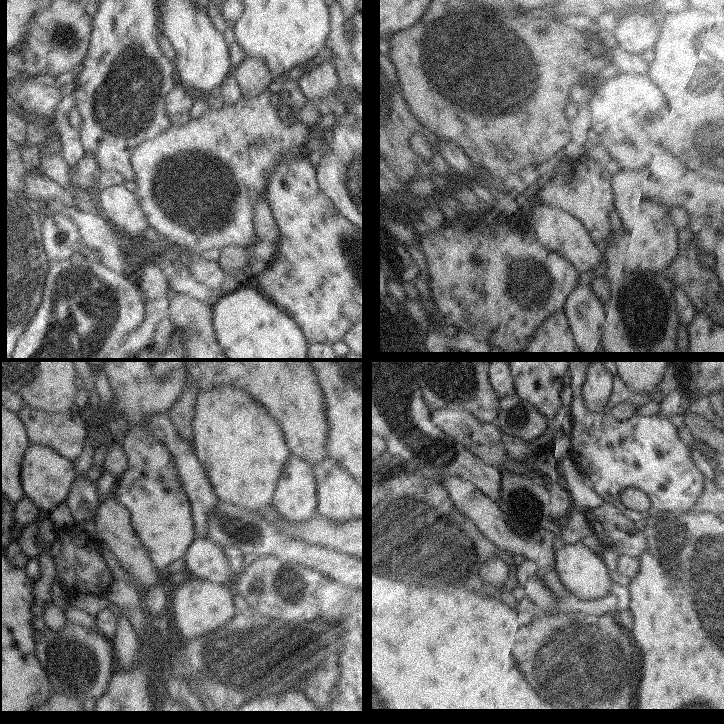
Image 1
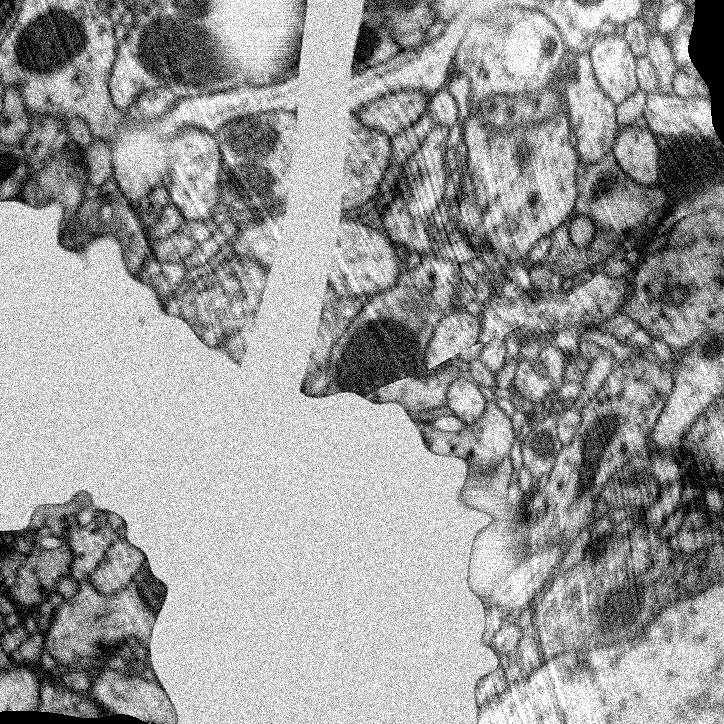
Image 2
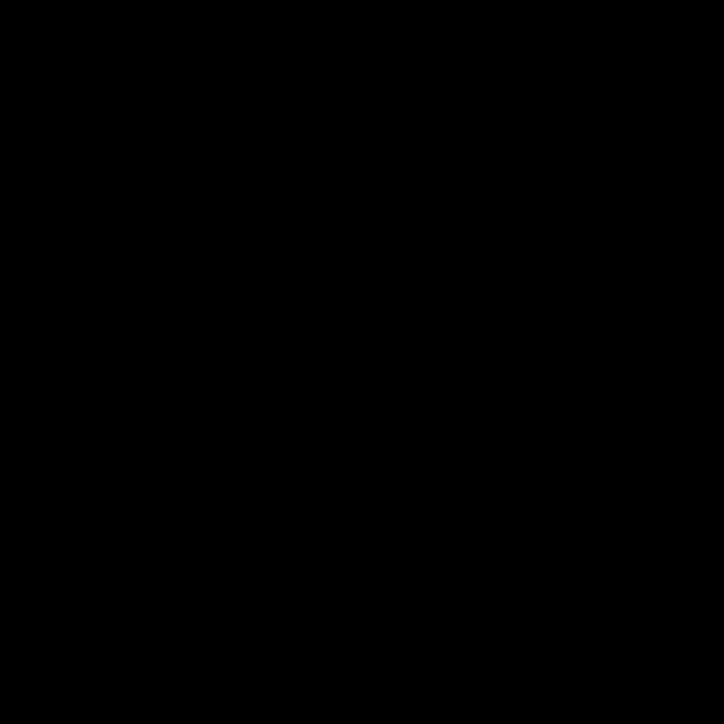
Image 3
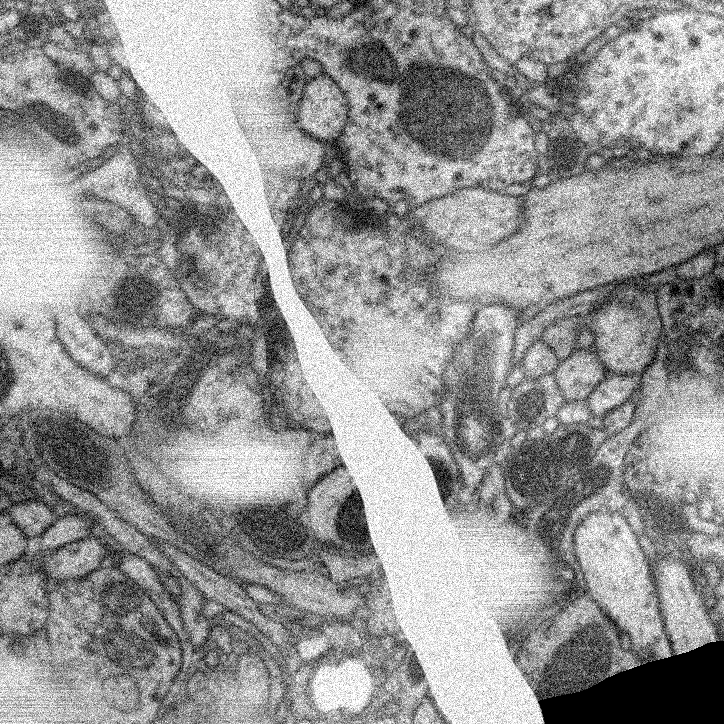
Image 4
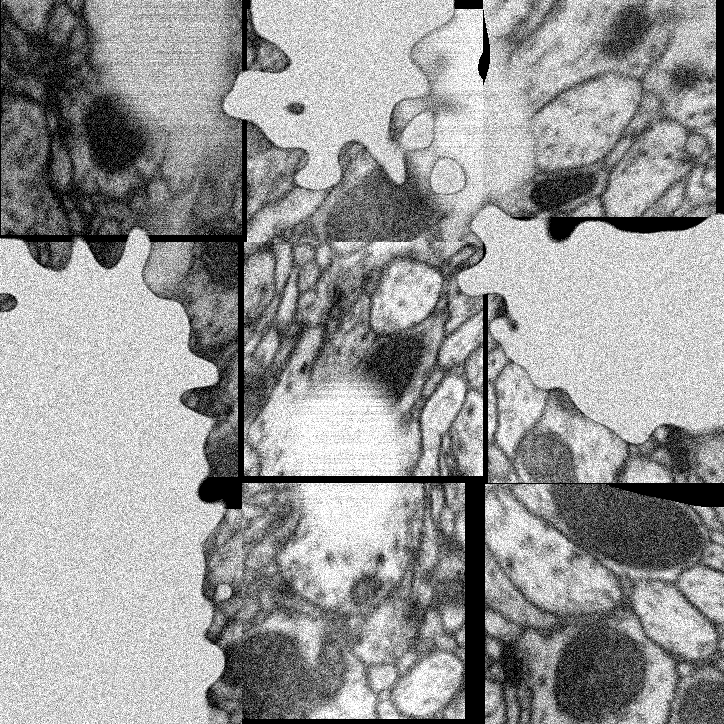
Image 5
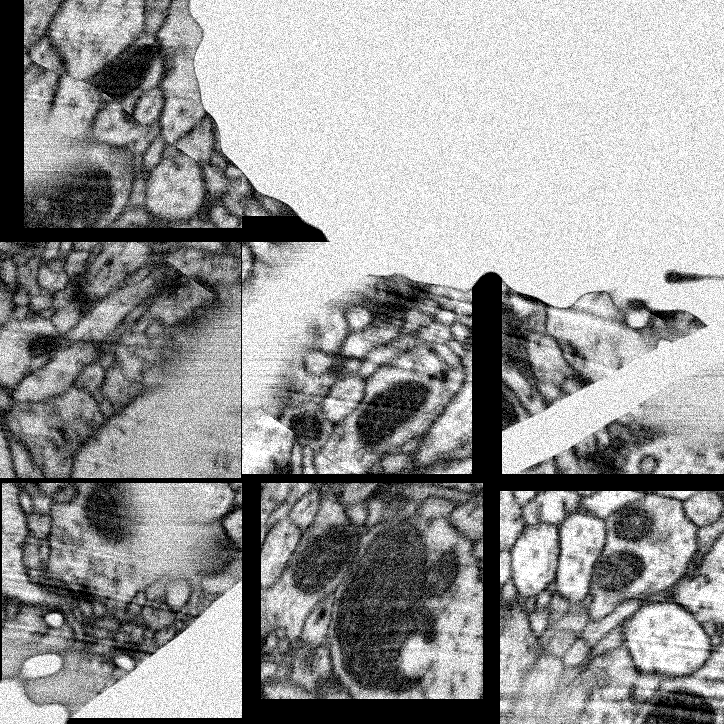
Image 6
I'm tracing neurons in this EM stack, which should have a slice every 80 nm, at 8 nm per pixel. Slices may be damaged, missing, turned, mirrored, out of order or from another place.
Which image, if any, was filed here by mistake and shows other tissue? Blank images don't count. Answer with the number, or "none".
4

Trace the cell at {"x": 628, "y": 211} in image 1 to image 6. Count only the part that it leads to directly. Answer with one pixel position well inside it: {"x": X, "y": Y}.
{"x": 667, "y": 642}

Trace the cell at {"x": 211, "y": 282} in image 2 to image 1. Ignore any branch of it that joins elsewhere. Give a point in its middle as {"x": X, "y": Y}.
{"x": 682, "y": 271}

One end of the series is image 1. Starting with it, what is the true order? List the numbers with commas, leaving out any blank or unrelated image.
1, 5, 6, 2

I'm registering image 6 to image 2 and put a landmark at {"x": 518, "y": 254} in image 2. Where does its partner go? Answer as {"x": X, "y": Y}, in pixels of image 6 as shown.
{"x": 116, "y": 604}

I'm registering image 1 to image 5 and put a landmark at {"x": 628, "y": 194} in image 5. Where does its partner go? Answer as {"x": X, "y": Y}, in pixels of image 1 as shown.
{"x": 165, "y": 528}

